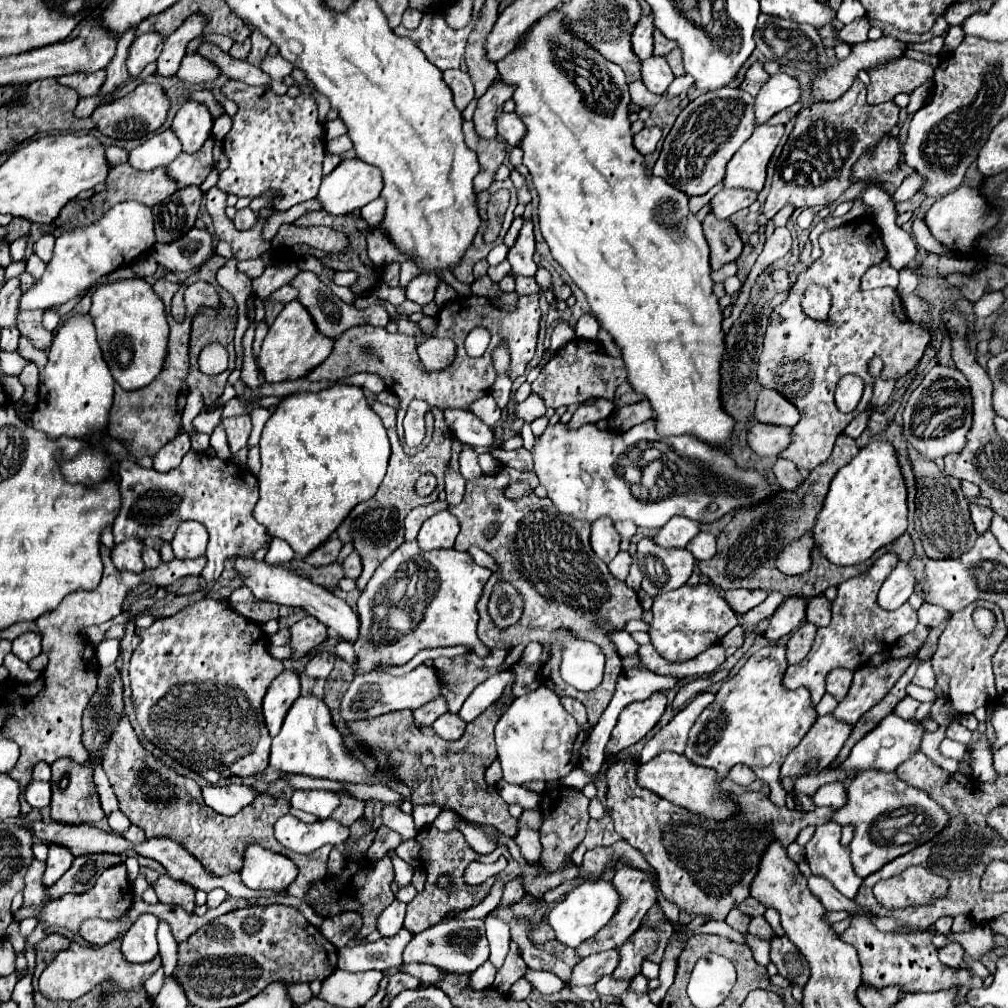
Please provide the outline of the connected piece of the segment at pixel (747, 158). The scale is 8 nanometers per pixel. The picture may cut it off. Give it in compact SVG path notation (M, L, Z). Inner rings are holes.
M758 126L754 134L740 146L726 168L726 188L762 190L766 182L768 162L784 134L784 126Z

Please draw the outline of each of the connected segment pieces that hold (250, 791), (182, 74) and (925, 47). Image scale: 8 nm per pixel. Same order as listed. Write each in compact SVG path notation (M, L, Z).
M230 784L230 786L206 786L202 794L204 794L205 804L208 804L214 812L233 816L244 806L248 806L260 794L260 790L244 784L242 786Z
M190 54L180 64L176 78L186 80L186 82L194 82L194 84L202 84L208 80L214 80L218 74L220 74L220 70L214 70L214 66L210 66L210 62L204 56Z
M940 35L937 36L933 39L931 39L928 43L927 42L923 42L923 43L908 43L907 47L925 53L925 54L929 54L929 55L937 55L940 53L941 49L943 48L944 45L944 40L945 40L945 35Z

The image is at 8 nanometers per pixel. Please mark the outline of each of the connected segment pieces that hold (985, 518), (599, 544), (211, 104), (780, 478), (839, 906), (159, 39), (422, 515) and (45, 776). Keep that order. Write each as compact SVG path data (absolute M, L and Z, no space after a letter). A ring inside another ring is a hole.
M970 504L970 514L972 514L972 522L974 522L978 534L984 534L986 530L990 530L992 516L994 516L992 508L986 508L980 504Z
M600 518L592 524L592 536L590 536L592 550L608 564L618 554L620 536L612 524L610 518Z
M198 90L198 92L192 92L190 96L192 96L192 100L204 102L204 104L210 108L210 112L212 112L214 116L220 116L220 114L222 114L222 108L218 106L218 102L216 102L216 98L212 96L210 90Z
M778 458L772 470L774 470L778 486L782 486L782 488L796 488L802 480L800 474L798 474L798 468L792 462L784 460L784 458Z
M814 874L808 878L808 888L822 902L822 906L826 910L846 910L850 914L868 914L864 910L858 910L854 906L854 902L848 900L848 898L844 898L830 882L826 882L826 880L822 880L822 878L814 876Z
M148 32L138 36L132 46L130 46L130 54L128 54L128 72L132 78L136 78L146 64L156 62L160 56L160 50L164 46L164 36L156 34L156 32Z
M436 500L436 502L432 502L432 504L428 504L428 506L418 506L418 508L410 510L410 514L406 516L406 540L416 540L416 534L418 534L418 530L420 530L422 522L424 522L428 516L434 516L436 512L442 512L442 510L446 510L446 508L448 508L446 502Z
M38 762L32 770L32 778L30 780L42 780L42 782L50 782L50 764L48 762Z

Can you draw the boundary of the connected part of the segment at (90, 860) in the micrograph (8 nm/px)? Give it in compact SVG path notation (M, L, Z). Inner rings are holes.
M82 854L80 858L76 858L70 866L68 872L64 872L64 876L52 884L48 888L48 896L50 898L60 898L68 892L84 892L90 890L90 886L94 886L94 882L98 880L98 876L118 864L122 860L122 856L114 856L114 854Z

